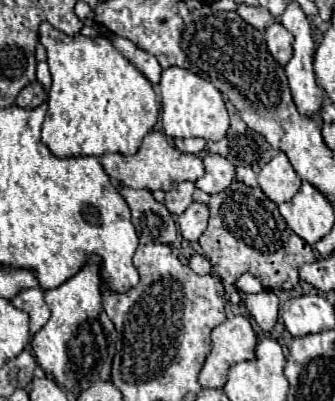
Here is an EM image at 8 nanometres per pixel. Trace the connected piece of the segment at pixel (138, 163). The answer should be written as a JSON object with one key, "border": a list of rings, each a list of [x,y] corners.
{"border":[[[150,131],[144,137],[144,143],[138,149],[138,153],[134,153],[134,155],[106,153],[100,157],[100,163],[102,163],[102,167],[110,179],[114,179],[122,185],[128,185],[132,189],[150,189],[150,191],[156,191],[156,189],[170,191],[174,185],[178,185],[182,181],[198,181],[206,173],[204,163],[198,155],[178,151],[166,139],[164,133],[156,133],[156,131]]]}

